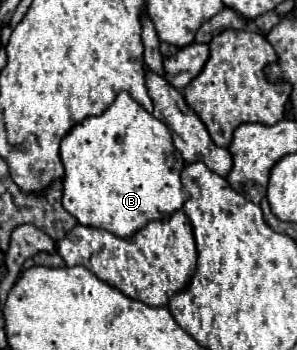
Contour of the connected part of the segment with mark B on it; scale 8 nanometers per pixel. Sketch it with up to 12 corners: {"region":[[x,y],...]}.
{"region":[[121,91],[63,137],[63,207],[131,237],[185,203],[169,129]]}

